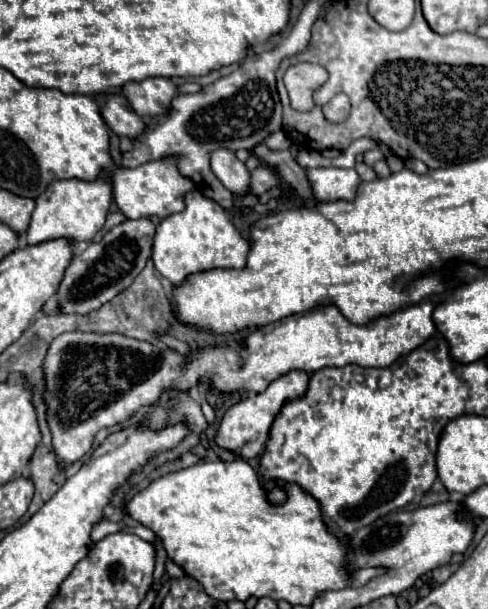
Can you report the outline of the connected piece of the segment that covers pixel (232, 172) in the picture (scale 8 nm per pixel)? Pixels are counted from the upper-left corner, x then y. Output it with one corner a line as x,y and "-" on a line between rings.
223,147
215,149
211,153
211,169
231,193
247,193
249,191
251,175
249,175
245,163
241,163
233,151
223,149

